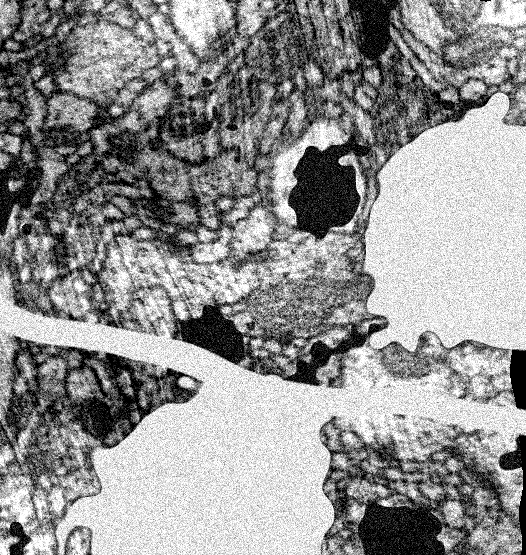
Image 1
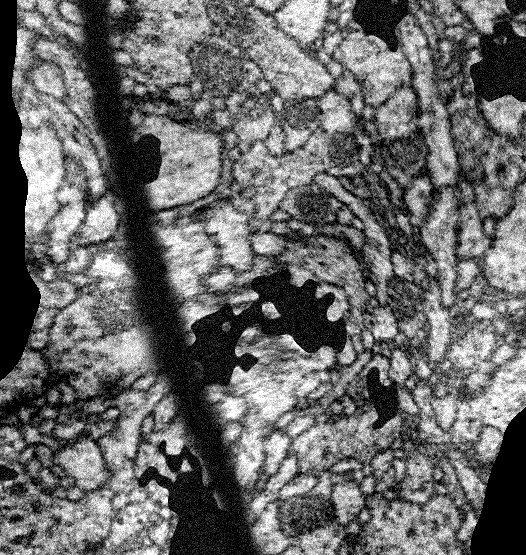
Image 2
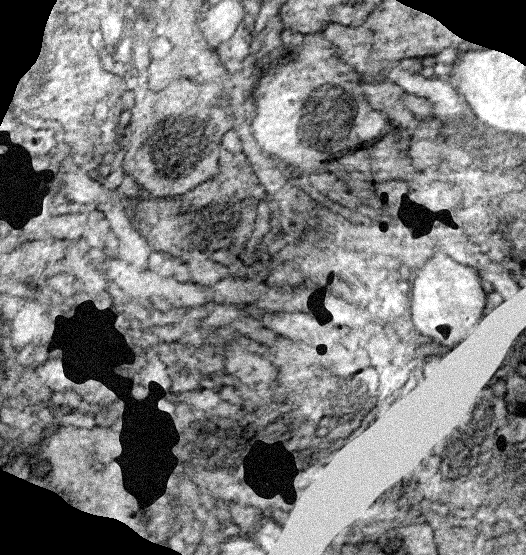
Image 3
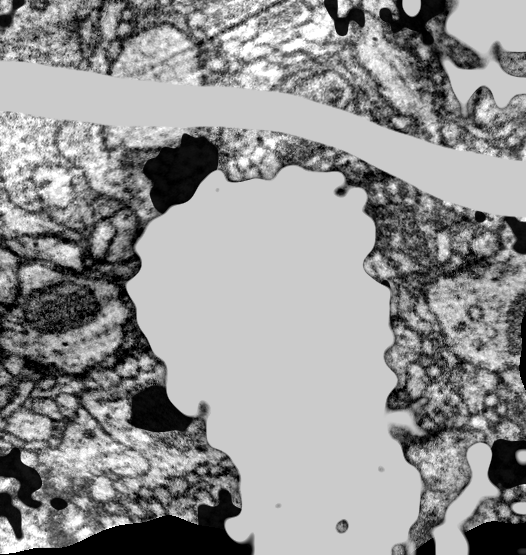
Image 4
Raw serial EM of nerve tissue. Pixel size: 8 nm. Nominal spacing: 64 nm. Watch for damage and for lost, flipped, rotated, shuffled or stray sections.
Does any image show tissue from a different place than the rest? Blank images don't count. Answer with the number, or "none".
none

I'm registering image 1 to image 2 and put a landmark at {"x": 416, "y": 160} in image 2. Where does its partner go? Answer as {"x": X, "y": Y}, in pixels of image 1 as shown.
{"x": 50, "y": 136}

